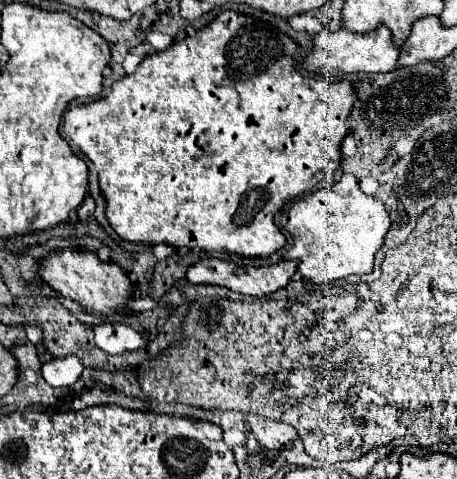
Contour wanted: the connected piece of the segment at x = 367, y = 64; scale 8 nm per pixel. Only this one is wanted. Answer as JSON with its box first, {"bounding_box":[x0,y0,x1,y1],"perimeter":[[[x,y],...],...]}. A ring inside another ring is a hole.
{"bounding_box":[303,26,399,74],"perimeter":[[[379,26],[377,30],[365,34],[353,34],[343,28],[335,32],[323,28],[321,32],[313,35],[313,49],[309,54],[305,54],[303,67],[313,74],[385,73],[397,66],[397,58],[399,58],[399,48],[393,46],[389,28],[385,26]]]}

